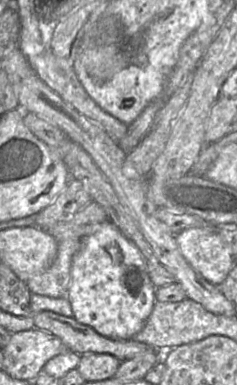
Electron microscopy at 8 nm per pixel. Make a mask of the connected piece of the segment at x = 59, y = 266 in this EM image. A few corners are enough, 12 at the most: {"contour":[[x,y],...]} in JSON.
{"contour":[[80,239],[58,242],[50,266],[26,282],[30,292],[65,296]]}

